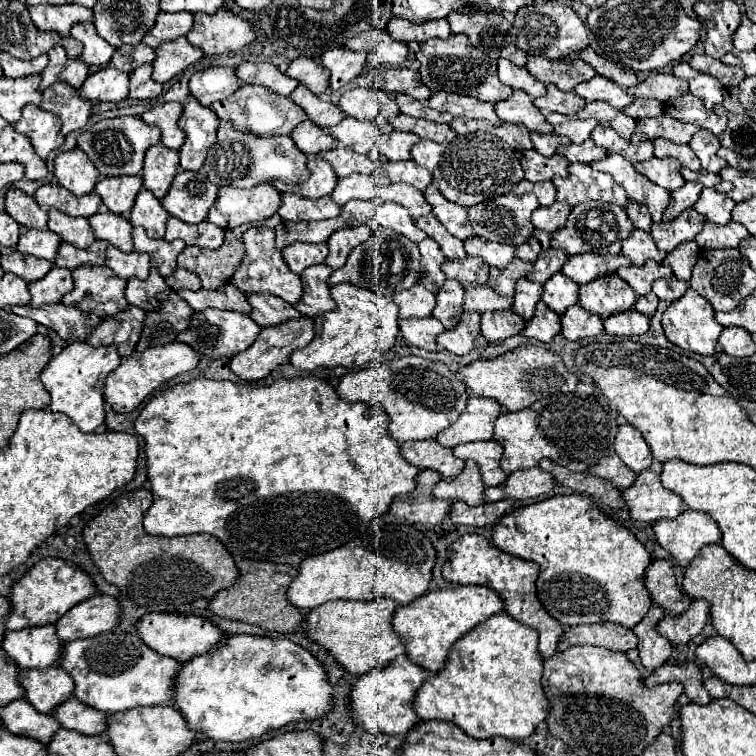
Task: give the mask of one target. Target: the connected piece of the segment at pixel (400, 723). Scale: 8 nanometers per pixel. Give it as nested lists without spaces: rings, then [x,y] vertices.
[[[406,655],[392,661],[384,669],[374,669],[364,673],[352,687],[350,699],[352,699],[352,717],[356,725],[364,725],[366,731],[372,733],[386,733],[386,735],[406,735],[410,729],[414,729],[420,723],[420,717],[414,711],[414,699],[416,691],[422,687],[422,683],[434,677],[424,667],[418,667],[412,663]]]

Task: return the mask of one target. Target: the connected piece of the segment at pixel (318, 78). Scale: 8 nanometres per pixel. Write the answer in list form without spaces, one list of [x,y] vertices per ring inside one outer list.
[[[304,57],[294,59],[288,65],[286,75],[300,81],[302,85],[306,85],[316,95],[320,95],[322,91],[328,89],[328,71],[324,71],[324,67],[314,59],[304,59]]]

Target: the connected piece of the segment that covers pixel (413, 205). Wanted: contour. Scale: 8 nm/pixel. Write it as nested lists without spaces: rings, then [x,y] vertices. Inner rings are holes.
[[[382,164],[372,173],[376,179],[378,179],[378,193],[376,193],[376,199],[358,199],[358,201],[376,201],[378,207],[376,211],[380,209],[382,203],[398,203],[402,207],[406,207],[414,219],[422,217],[422,215],[428,215],[432,211],[430,203],[424,199],[424,195],[412,187],[412,185],[406,185],[404,181],[398,181],[398,183],[392,183],[388,179],[388,175],[384,175],[384,165]]]

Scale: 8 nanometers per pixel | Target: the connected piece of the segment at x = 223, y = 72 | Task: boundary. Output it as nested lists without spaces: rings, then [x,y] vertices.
[[[210,67],[206,71],[196,71],[190,77],[190,93],[204,107],[210,107],[214,101],[230,97],[238,87],[240,81],[232,67]]]

